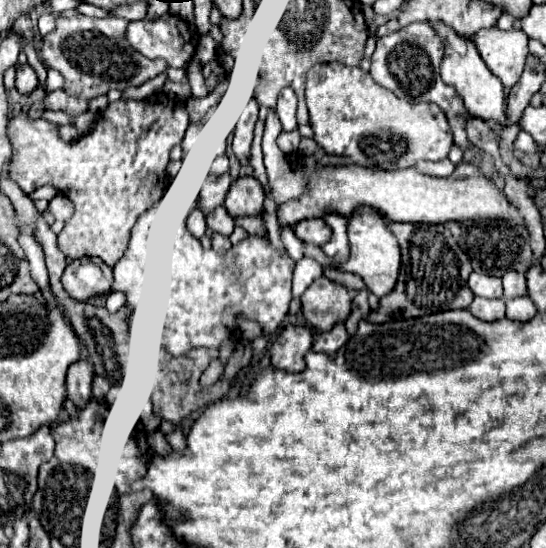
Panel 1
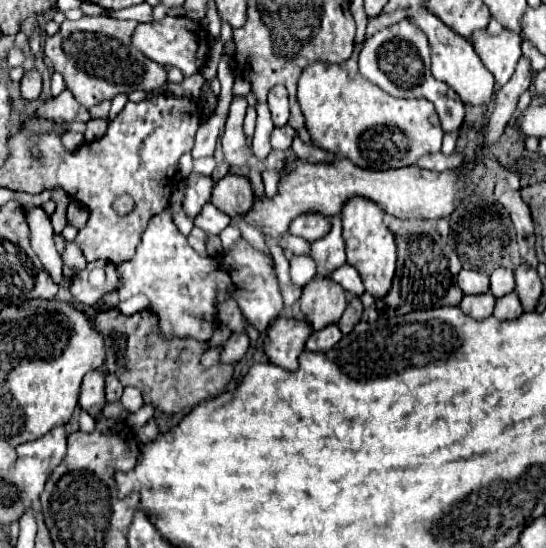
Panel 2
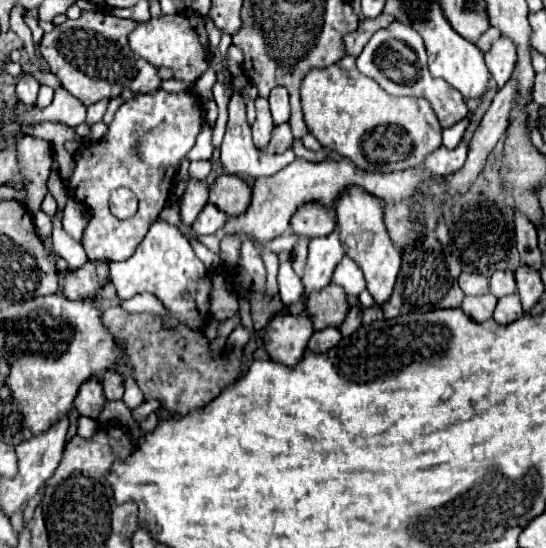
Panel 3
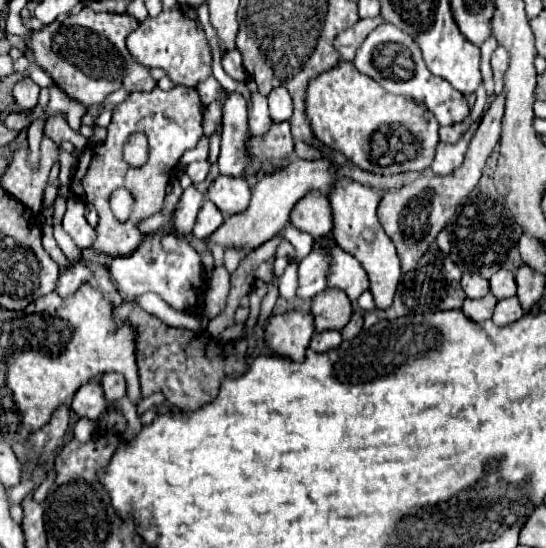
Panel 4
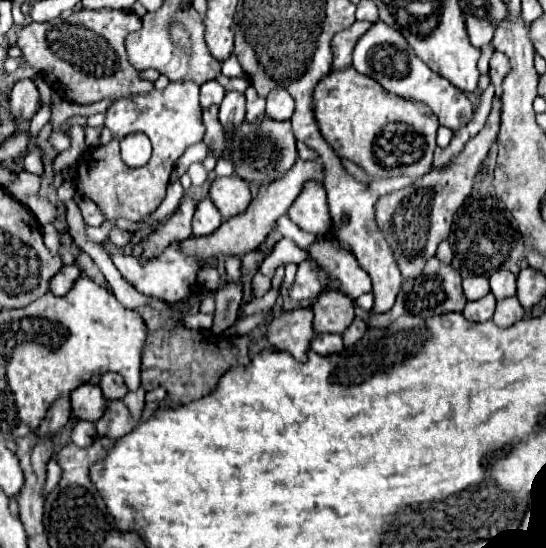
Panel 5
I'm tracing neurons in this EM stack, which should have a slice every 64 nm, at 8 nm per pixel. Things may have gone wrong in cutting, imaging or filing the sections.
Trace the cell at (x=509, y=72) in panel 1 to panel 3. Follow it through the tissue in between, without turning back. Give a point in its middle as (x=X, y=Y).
(x=501, y=59)

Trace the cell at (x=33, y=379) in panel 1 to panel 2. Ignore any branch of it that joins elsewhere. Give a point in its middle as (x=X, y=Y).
(x=43, y=353)

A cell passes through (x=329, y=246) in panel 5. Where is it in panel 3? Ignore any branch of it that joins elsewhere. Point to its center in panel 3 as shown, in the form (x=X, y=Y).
(x=348, y=273)

